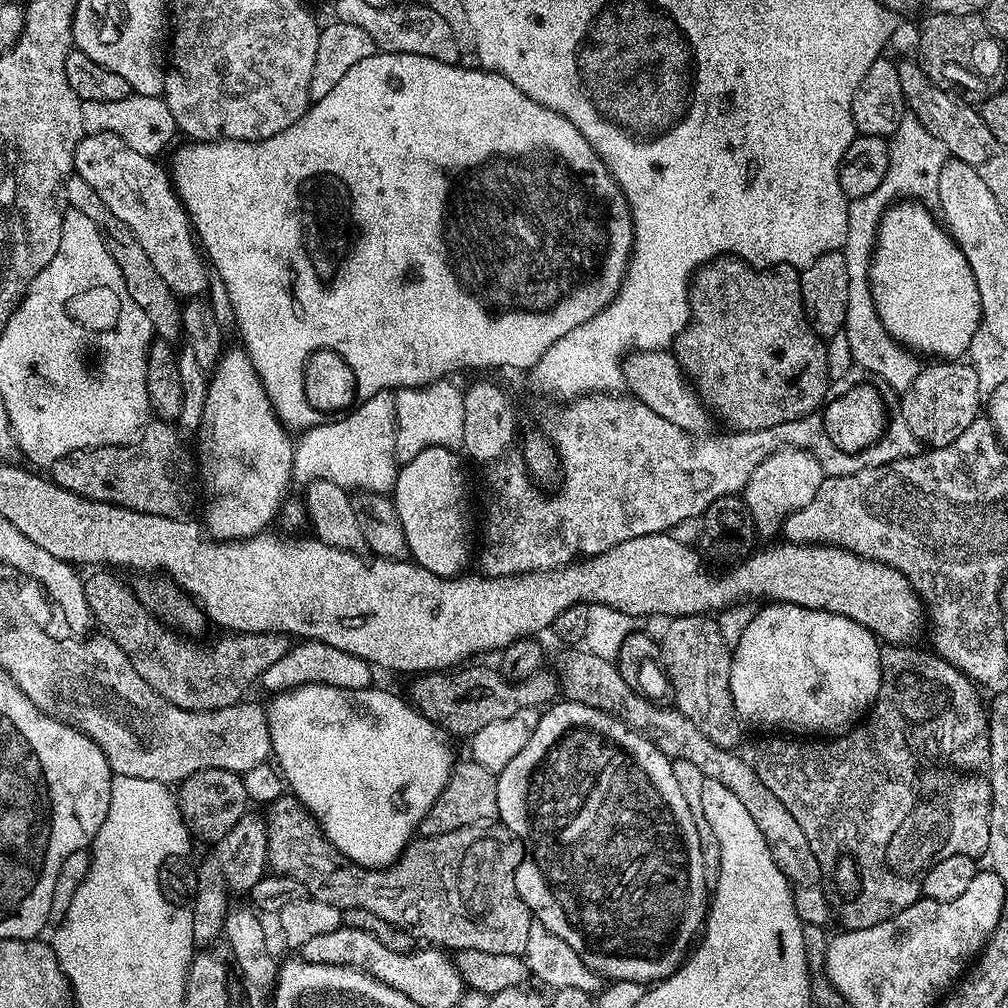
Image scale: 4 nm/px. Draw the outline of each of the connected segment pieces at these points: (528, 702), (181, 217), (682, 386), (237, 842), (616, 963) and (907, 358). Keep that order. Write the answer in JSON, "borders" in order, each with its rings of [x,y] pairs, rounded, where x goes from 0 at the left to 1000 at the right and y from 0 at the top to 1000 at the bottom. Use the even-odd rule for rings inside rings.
{"borders":[[[[453,662],[443,669],[439,666],[426,667],[410,674],[413,676],[409,679],[409,690],[407,689],[409,701],[418,706],[428,718],[433,718],[449,731],[466,732],[478,724],[478,720],[486,720],[486,716],[498,716],[498,712],[506,712],[506,708],[514,708],[514,704],[539,703],[547,699],[558,687],[551,666],[537,665],[526,673],[509,677],[500,674],[491,662],[464,662]]],[[[89,131],[84,133],[77,141],[75,152],[71,158],[71,166],[74,174],[80,175],[101,196],[101,200],[137,236],[141,248],[153,260],[153,268],[157,268],[161,280],[169,284],[169,288],[174,290],[179,296],[198,296],[203,293],[206,286],[206,274],[208,266],[200,253],[200,247],[190,229],[190,224],[187,220],[187,212],[183,209],[183,203],[175,195],[175,188],[171,185],[169,171],[166,166],[159,164],[158,158],[137,153],[137,149],[129,149],[121,137],[117,137],[108,131]]],[[[656,347],[654,349],[635,349],[627,358],[619,361],[619,376],[621,385],[630,396],[636,397],[653,415],[661,415],[674,429],[682,429],[684,433],[691,435],[699,432],[702,425],[704,410],[698,404],[693,393],[690,392],[689,384],[679,372],[670,352],[666,348]]],[[[247,804],[240,812],[236,812],[236,815],[228,822],[228,827],[224,827],[224,831],[213,834],[209,841],[210,846],[203,851],[202,858],[198,861],[198,870],[194,873],[194,894],[188,897],[192,934],[198,938],[206,938],[209,933],[219,932],[222,912],[225,911],[228,900],[226,885],[245,886],[263,869],[266,861],[266,814],[259,807],[257,810],[253,804]]],[[[566,696],[556,697],[549,697],[543,704],[536,706],[536,715],[534,720],[530,720],[530,728],[526,728],[526,736],[522,736],[522,740],[518,740],[506,760],[499,762],[492,770],[495,816],[500,816],[499,820],[516,834],[520,842],[520,854],[512,864],[514,887],[518,895],[522,895],[529,910],[538,919],[542,919],[546,927],[554,927],[554,931],[558,931],[558,935],[562,935],[565,942],[579,949],[580,958],[586,960],[592,968],[604,973],[620,972],[643,978],[660,972],[679,955],[692,926],[697,922],[704,896],[704,874],[700,871],[696,855],[696,823],[688,819],[685,800],[681,800],[681,792],[677,784],[673,784],[667,755],[661,748],[657,748],[657,744],[653,744],[653,740],[649,740],[641,732],[637,732],[635,726],[623,722],[616,714],[610,714],[597,704]]],[[[898,113],[885,130],[881,139],[881,168],[879,177],[875,177],[875,185],[855,196],[844,199],[841,203],[841,227],[839,240],[835,247],[839,256],[839,315],[835,326],[841,347],[854,368],[868,373],[877,380],[896,389],[907,379],[913,369],[914,360],[902,346],[890,340],[875,323],[867,304],[866,294],[861,287],[861,260],[869,241],[869,229],[877,209],[886,202],[904,196],[909,200],[917,200],[928,195],[931,188],[931,173],[935,173],[935,165],[941,158],[938,145],[911,121],[911,117]]]]}

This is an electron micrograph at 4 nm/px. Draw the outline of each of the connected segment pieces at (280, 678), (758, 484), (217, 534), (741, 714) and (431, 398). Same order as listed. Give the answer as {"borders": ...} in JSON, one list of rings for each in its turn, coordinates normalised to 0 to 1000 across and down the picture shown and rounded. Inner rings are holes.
{"borders":[[[[298,635],[289,640],[285,650],[272,657],[272,661],[268,661],[259,669],[256,679],[257,682],[262,682],[266,688],[285,687],[297,679],[322,679],[355,685],[370,678],[369,667],[371,668],[370,660],[364,659],[351,649],[343,649],[343,645],[323,641],[323,637],[314,635]]],[[[776,444],[752,458],[736,489],[736,495],[750,520],[751,529],[755,533],[766,532],[769,528],[771,531],[785,508],[791,508],[805,498],[817,475],[819,473],[812,454],[796,444]]],[[[227,344],[225,347],[219,349],[218,356],[214,358],[213,365],[209,366],[206,386],[204,387],[204,401],[200,403],[200,419],[198,420],[197,427],[192,431],[194,452],[198,455],[198,480],[202,483],[202,516],[200,515],[200,520],[211,536],[246,536],[250,532],[255,532],[256,529],[263,527],[269,521],[266,519],[270,515],[273,517],[277,513],[279,503],[287,491],[287,489],[285,490],[286,479],[292,476],[292,465],[290,463],[291,434],[286,434],[289,433],[287,426],[283,425],[282,420],[274,413],[272,403],[268,399],[268,395],[264,391],[264,387],[252,367],[252,363],[248,359],[246,350],[242,348],[241,344],[233,344]]],[[[769,597],[763,598],[762,603],[758,603],[738,624],[734,627],[734,636],[731,639],[728,639],[728,642],[725,644],[726,649],[726,660],[724,661],[724,688],[726,689],[726,702],[731,708],[731,711],[739,719],[747,718],[750,722],[766,722],[762,724],[774,724],[770,722],[778,721],[782,728],[790,728],[786,726],[823,726],[821,728],[833,728],[838,724],[844,723],[846,719],[850,717],[864,703],[865,699],[869,696],[869,690],[873,687],[873,648],[875,646],[874,640],[871,638],[868,631],[864,627],[858,625],[851,617],[847,617],[843,613],[838,611],[831,611],[827,607],[813,607],[812,605],[804,605],[803,603],[797,603],[796,601],[788,601],[787,599],[771,599]]],[[[443,376],[420,385],[398,385],[393,394],[393,455],[400,458],[424,444],[447,444],[460,439],[460,391]]]]}

